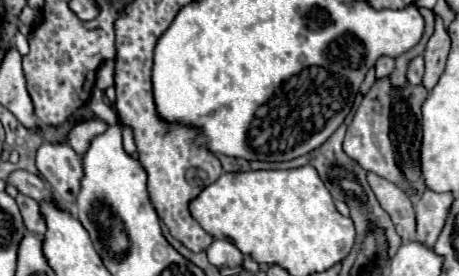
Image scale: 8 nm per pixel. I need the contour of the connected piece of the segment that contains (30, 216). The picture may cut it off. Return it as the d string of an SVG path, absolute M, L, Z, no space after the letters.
M22 193L16 197L16 203L20 207L20 213L22 213L26 229L30 233L34 233L34 235L44 235L46 233L46 221L44 221L44 217L40 213L38 203L34 199L22 195Z

